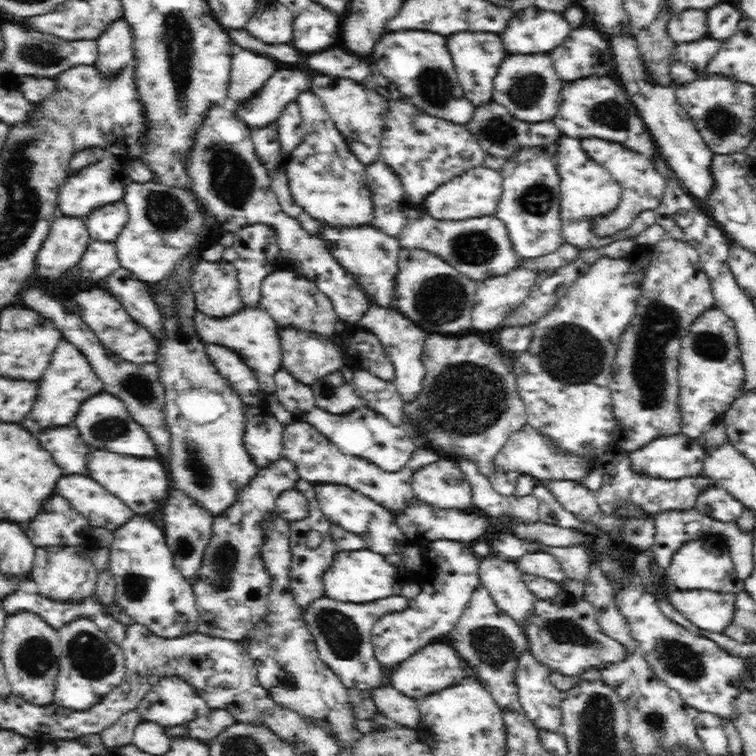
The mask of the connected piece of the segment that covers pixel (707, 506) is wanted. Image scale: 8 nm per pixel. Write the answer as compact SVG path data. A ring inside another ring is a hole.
M714 487L704 490L696 502L696 510L717 521L735 523L746 505L736 500L724 488Z

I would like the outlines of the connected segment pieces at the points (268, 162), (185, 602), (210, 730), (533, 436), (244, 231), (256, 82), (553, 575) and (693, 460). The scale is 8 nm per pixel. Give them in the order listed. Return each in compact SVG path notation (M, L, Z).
M278 121L269 122L265 127L252 127L251 139L256 155L268 170L272 189L278 197L282 210L288 213L288 216L298 219L310 234L320 234L325 224L312 218L302 206L296 203L290 192L288 173L285 168L288 157L282 152L282 143L278 136Z
M134 514L114 530L108 567L116 581L115 599L134 622L162 637L191 635L199 628L200 611L191 585L176 568L164 529Z
M210 710L208 716L199 716L196 720L186 722L182 726L165 727L164 731L169 737L190 736L190 738L198 738L207 742L234 723L236 720L228 712Z
M528 424L512 435L502 450L491 458L491 472L501 472L504 475L510 475L512 472L526 473L539 481L556 479L573 480L578 483L584 476L590 474L590 467L581 458L557 454L549 446L547 439L540 436L540 433Z
M264 223L249 224L238 230L235 235L231 246L237 252L238 259L232 263L236 268L241 300L245 307L256 308L261 300L262 280L268 276L268 273L276 272L283 265L278 237L276 231Z
M239 48L231 56L230 80L227 84L227 97L238 105L254 99L275 76L278 62L260 53Z
M540 550L526 553L520 556L514 563L522 573L541 576L554 582L562 582L566 579L566 574L562 570L562 565L556 556L544 553Z
M678 433L651 440L642 448L628 452L626 458L628 458L630 470L633 470L636 474L670 482L671 480L702 474L704 453L705 449L703 445L698 443L697 438Z

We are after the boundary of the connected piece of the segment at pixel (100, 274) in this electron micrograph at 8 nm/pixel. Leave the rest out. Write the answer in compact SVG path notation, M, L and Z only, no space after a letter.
M92 240L79 262L82 281L106 279L122 267L115 241Z

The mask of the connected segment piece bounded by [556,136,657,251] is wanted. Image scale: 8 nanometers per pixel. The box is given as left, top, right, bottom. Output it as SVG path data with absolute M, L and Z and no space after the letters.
M562 138L556 142L556 168L560 175L560 218L561 218L561 237L563 242L571 244L574 248L597 249L600 246L606 246L615 240L624 238L635 238L637 234L644 232L646 228L654 226L657 216L654 211L645 211L642 217L632 220L631 225L622 231L600 236L595 231L595 224L599 219L606 215L611 215L620 206L623 200L622 187L617 180L599 164L594 164L587 154L582 152L578 140L574 138Z

